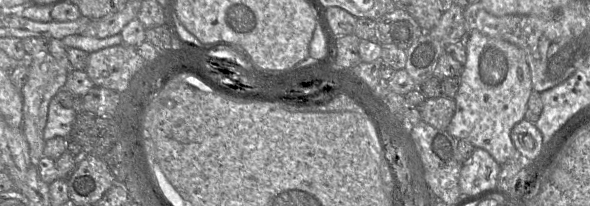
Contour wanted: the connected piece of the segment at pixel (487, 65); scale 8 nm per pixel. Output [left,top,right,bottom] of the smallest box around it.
[445,31,533,165]

